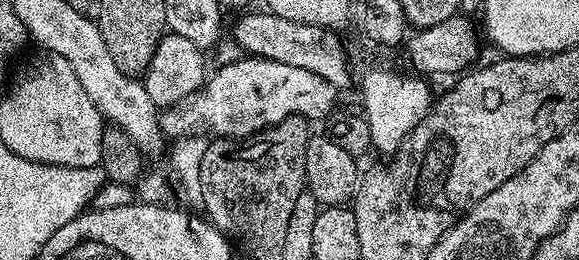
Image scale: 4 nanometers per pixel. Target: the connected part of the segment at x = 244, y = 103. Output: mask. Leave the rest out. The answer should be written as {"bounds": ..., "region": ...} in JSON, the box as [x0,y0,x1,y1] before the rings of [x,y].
{"bounds":[161,57,301,139],"region":[[[256,57],[254,59],[243,59],[243,60],[247,60],[247,61],[235,61],[232,63],[232,65],[227,65],[224,67],[224,69],[217,70],[216,73],[212,75],[212,77],[210,74],[209,80],[206,82],[205,88],[202,90],[202,92],[198,94],[197,99],[192,100],[190,102],[190,105],[191,104],[192,105],[191,105],[191,110],[189,110],[188,113],[186,113],[185,111],[186,108],[183,108],[183,107],[172,107],[166,110],[166,112],[164,112],[161,117],[161,128],[164,134],[166,134],[166,136],[171,139],[182,139],[188,136],[190,129],[187,129],[187,128],[190,127],[191,121],[203,120],[204,127],[207,129],[212,129],[212,131],[215,132],[215,135],[227,135],[227,134],[230,134],[227,132],[229,132],[231,129],[230,121],[232,117],[233,120],[239,121],[239,129],[241,132],[243,132],[243,135],[254,135],[260,132],[261,124],[259,125],[259,120],[262,119],[263,113],[267,113],[268,118],[266,120],[268,122],[274,123],[284,117],[289,117],[289,116],[298,114],[300,112],[299,110],[299,77],[301,78],[301,71],[297,67],[289,67],[285,63],[277,63],[276,61],[267,61],[266,59],[264,59],[264,57]]]}

